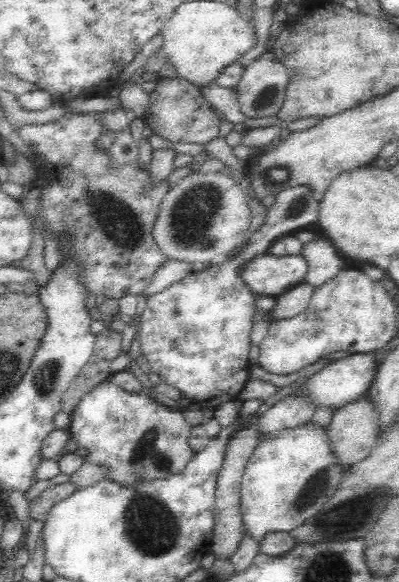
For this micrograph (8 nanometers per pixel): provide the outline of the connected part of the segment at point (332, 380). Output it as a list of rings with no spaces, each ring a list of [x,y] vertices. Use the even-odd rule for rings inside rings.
[[[372,352],[348,354],[344,358],[336,359],[326,365],[318,373],[312,373],[304,379],[298,379],[296,387],[290,391],[291,397],[305,399],[313,403],[315,409],[331,409],[336,411],[342,409],[348,403],[354,403],[365,397],[375,379],[379,360],[372,355]]]

